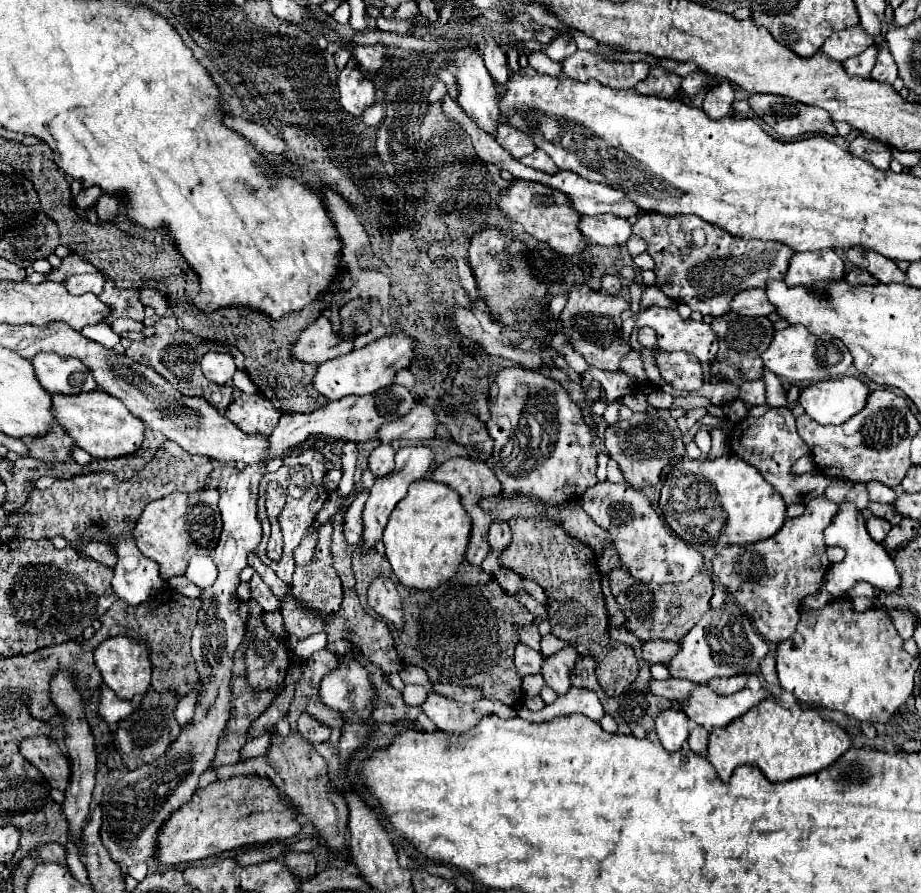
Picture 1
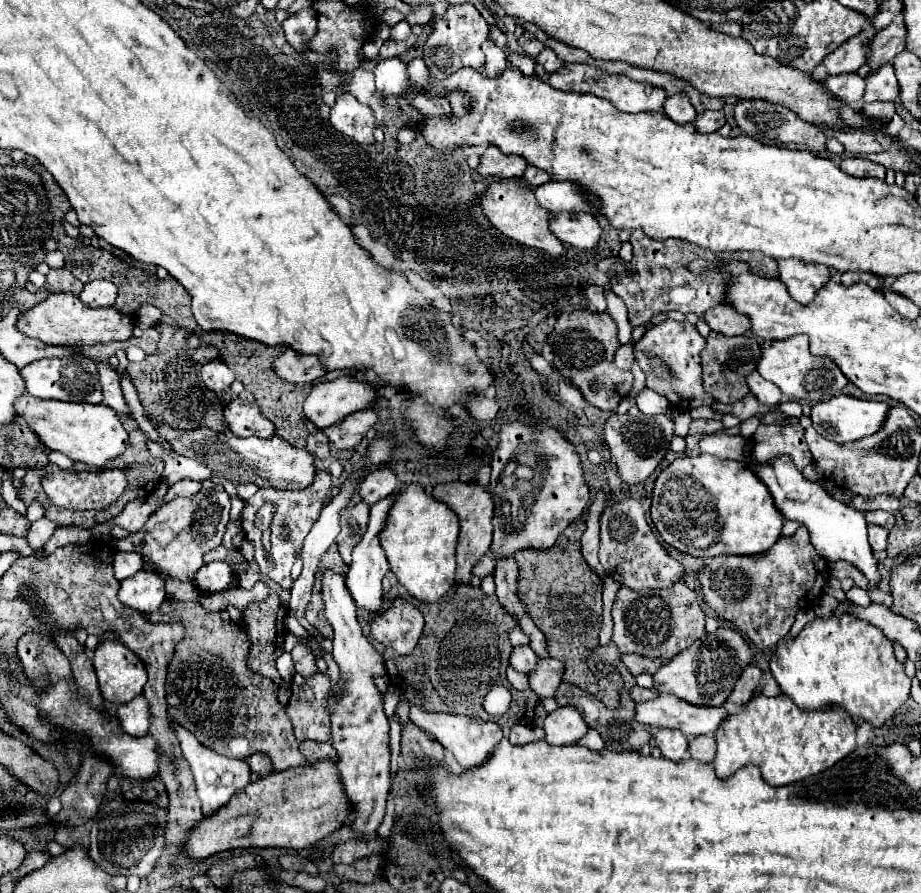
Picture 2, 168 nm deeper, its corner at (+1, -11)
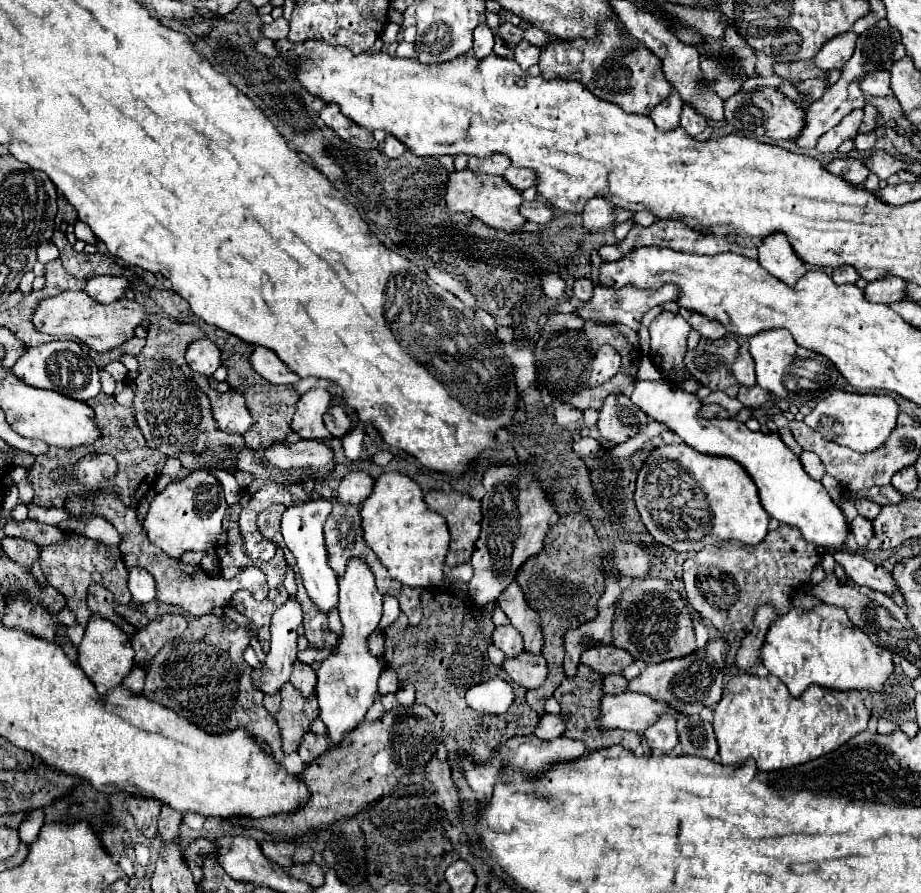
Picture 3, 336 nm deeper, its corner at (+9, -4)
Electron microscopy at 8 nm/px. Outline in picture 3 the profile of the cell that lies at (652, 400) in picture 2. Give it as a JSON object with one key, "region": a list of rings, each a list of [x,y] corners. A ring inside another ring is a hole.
{"region":[[[662,379],[638,381],[630,399],[652,419],[666,423],[668,429],[680,435],[682,441],[696,451],[708,455],[724,455],[738,461],[756,483],[762,507],[770,517],[778,519],[780,523],[798,527],[806,541],[818,545],[824,551],[836,551],[846,545],[850,523],[846,521],[842,509],[832,501],[822,483],[812,479],[802,469],[800,459],[782,443],[778,433],[750,431],[744,423],[738,423],[734,419],[702,419],[696,415],[700,409],[700,399]]]}

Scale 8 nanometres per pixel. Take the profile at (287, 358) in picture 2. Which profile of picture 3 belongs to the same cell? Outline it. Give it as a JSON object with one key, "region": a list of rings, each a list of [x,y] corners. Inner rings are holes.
{"region":[[[256,347],[250,357],[250,363],[258,375],[262,375],[264,379],[268,379],[274,385],[282,385],[282,383],[294,385],[300,379],[294,371],[288,369],[288,365],[284,365],[280,361],[280,357],[276,353],[272,353],[266,347]]]}

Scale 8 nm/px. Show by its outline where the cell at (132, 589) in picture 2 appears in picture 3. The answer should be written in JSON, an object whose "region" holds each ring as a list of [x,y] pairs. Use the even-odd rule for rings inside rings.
{"region":[[[130,569],[128,589],[132,593],[132,601],[136,603],[148,603],[156,597],[154,577],[146,569]]]}

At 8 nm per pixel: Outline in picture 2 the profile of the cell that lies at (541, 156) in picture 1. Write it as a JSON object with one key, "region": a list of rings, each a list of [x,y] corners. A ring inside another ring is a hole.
{"region":[[[532,166],[526,168],[526,172],[524,172],[522,178],[524,178],[530,186],[540,186],[540,184],[544,184],[544,182],[550,182],[550,176],[548,176],[546,172],[542,172],[540,168],[532,168]]]}

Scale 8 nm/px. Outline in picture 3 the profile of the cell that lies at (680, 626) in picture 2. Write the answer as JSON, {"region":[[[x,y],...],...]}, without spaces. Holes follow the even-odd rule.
{"region":[[[646,579],[634,583],[626,595],[622,595],[616,603],[612,645],[626,649],[632,653],[632,657],[644,663],[660,663],[696,651],[696,637],[688,605],[682,601],[678,591],[670,589],[664,579]]]}

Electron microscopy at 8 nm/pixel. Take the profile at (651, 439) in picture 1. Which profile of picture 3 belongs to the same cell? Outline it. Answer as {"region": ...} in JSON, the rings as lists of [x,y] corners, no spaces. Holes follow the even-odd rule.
{"region":[[[622,393],[608,395],[602,409],[598,411],[598,431],[612,445],[636,437],[636,433],[640,433],[640,429],[648,425],[648,421],[650,417],[642,409],[632,405],[630,399]]]}

